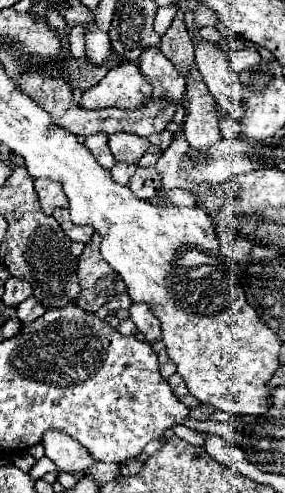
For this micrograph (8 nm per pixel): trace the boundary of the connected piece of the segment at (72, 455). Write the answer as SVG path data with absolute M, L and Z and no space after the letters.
M45 432L43 436L45 456L55 462L55 466L69 474L79 474L95 464L95 458L71 436L63 432Z

